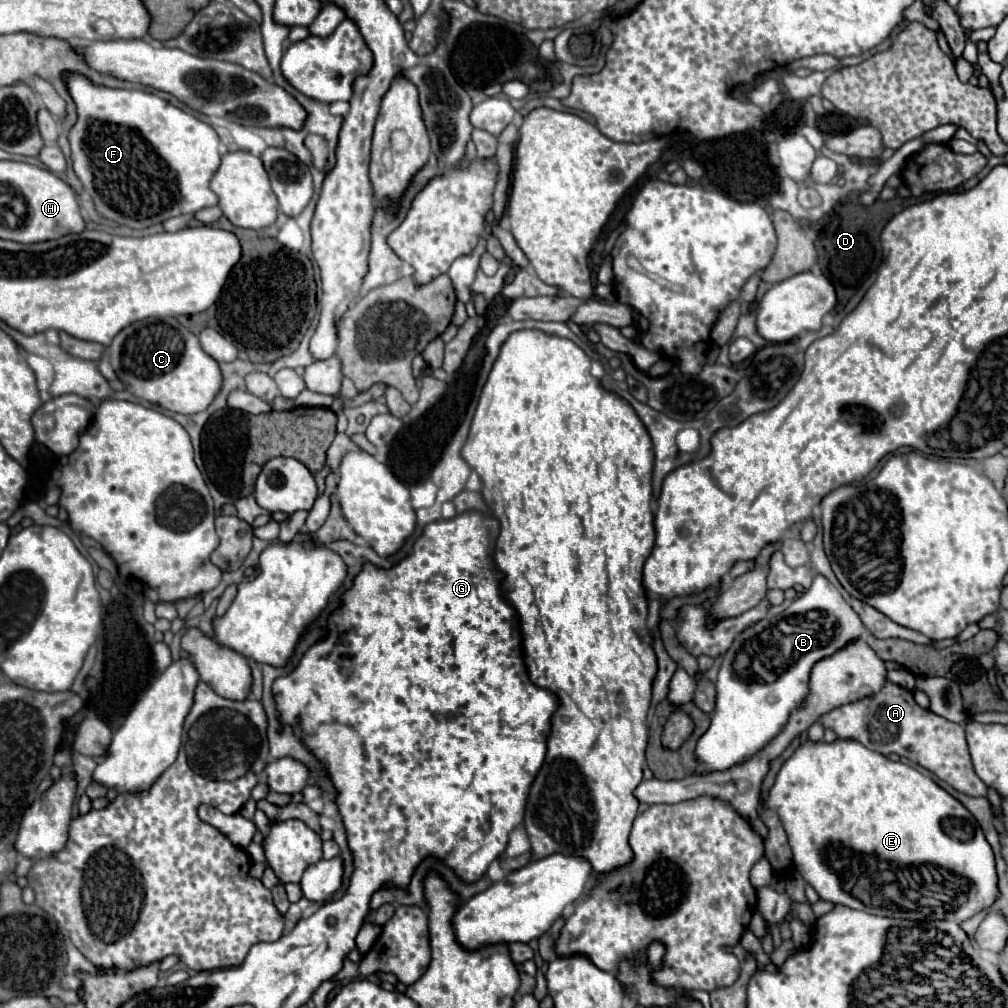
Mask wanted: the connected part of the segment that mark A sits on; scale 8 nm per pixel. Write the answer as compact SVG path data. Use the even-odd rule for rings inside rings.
M885 683L879 695L829 711L821 717L821 723L825 729L833 729L837 739L859 741L867 749L877 751L881 755L895 753L899 757L907 757L909 761L929 769L941 781L945 781L961 793L975 797L987 795L987 785L977 777L973 769L963 725L951 723L941 715L935 715L933 711L919 707L913 699L913 693L895 683Z

